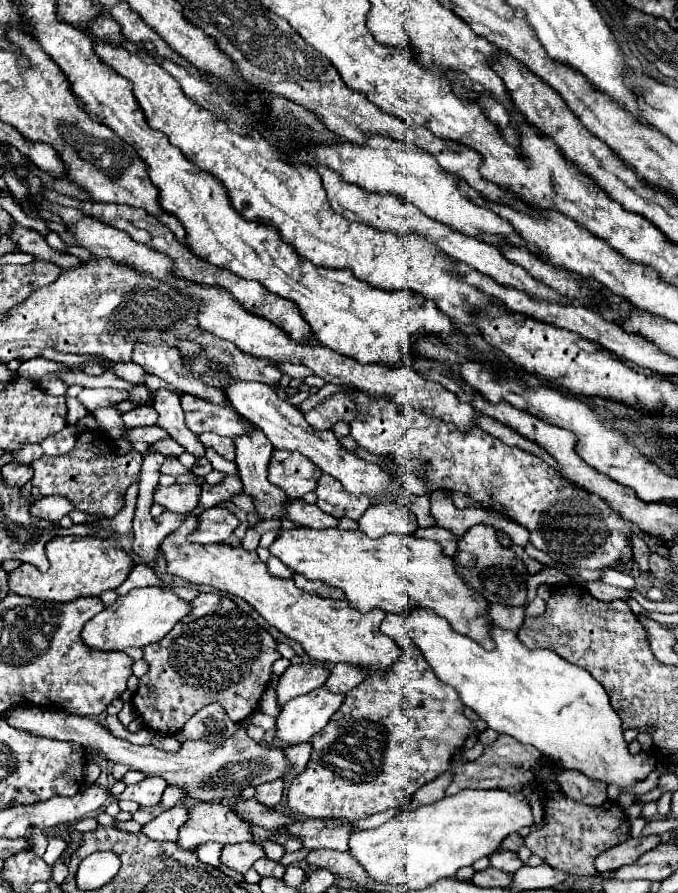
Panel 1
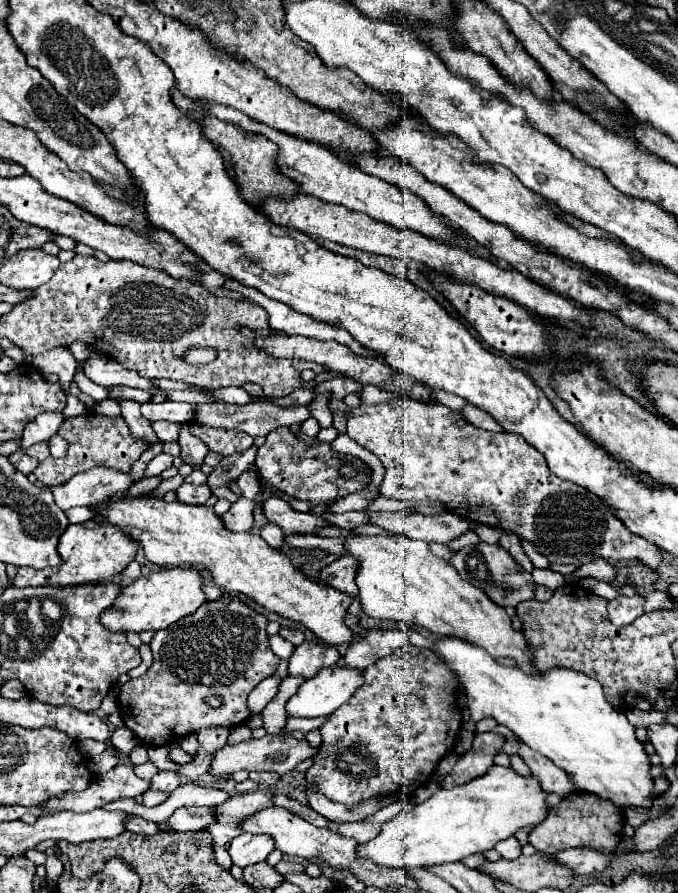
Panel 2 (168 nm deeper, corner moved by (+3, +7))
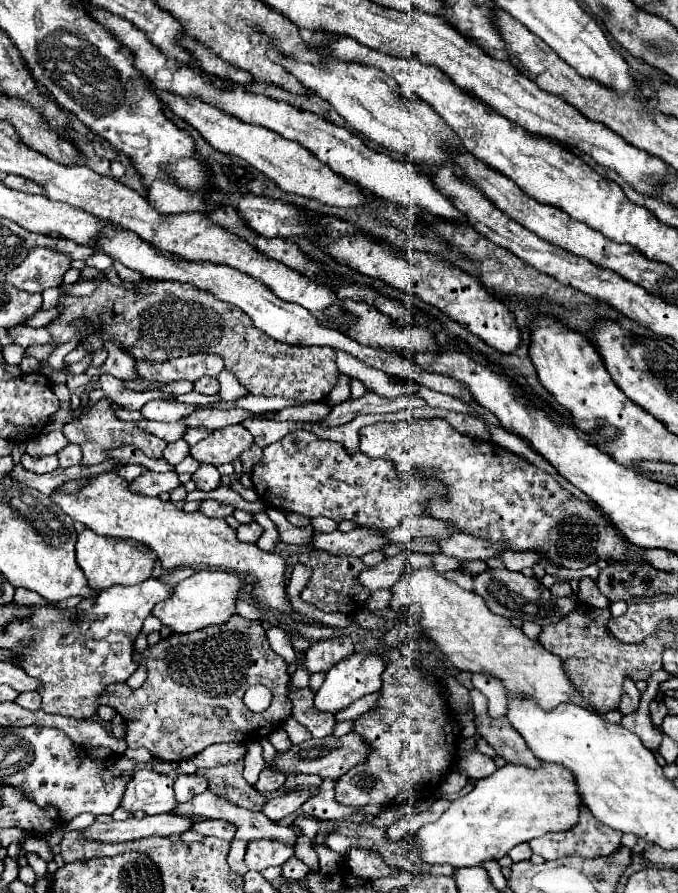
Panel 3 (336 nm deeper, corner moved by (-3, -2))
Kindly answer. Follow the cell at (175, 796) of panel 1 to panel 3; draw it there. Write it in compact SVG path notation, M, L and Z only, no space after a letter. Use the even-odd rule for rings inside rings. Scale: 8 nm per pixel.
M218 743L206 747L202 753L194 755L192 761L196 767L216 767L238 761L246 753L246 747L240 743Z

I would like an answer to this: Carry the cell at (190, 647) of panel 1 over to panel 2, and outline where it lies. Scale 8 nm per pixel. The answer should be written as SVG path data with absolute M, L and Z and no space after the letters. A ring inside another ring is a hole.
M224 594L220 600L206 602L194 614L178 620L170 628L158 630L150 646L154 654L154 664L150 666L150 670L142 678L132 678L126 684L116 684L118 712L126 728L132 730L138 742L144 746L174 744L174 740L196 734L202 728L232 728L246 724L250 720L250 710L246 706L248 694L266 676L272 676L280 662L280 658L270 650L268 644L266 618L232 594ZM210 694L220 694L224 698L224 706L214 710L204 704L204 698Z

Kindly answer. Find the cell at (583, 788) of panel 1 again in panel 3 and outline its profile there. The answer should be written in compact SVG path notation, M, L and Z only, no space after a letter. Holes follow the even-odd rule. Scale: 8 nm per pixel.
M488 715L476 719L476 729L478 733L496 749L500 757L504 757L508 763L514 765L524 765L538 769L542 763L532 755L520 733L512 729L506 717L500 719L490 719Z

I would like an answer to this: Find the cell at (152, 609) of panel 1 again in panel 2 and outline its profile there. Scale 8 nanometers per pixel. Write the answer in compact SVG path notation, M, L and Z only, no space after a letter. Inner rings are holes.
M170 568L150 576L140 576L136 582L126 586L116 598L110 612L102 614L102 624L112 632L142 632L142 630L162 630L180 618L192 614L206 602L202 590L202 572L196 568Z

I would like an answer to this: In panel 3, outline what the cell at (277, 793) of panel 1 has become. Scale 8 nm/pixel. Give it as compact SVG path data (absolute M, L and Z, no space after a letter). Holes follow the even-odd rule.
M264 769L264 771L260 773L258 783L256 783L254 787L256 787L256 791L260 791L260 793L272 793L272 791L280 789L284 783L286 783L286 775L272 773L272 771Z

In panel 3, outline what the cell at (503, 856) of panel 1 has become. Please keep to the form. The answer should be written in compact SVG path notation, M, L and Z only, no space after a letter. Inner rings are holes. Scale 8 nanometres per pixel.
M528 843L516 845L516 847L508 853L508 857L510 857L514 863L518 863L518 861L526 861L526 859L530 859L530 855L532 855L532 851L530 851L530 845L528 845Z

